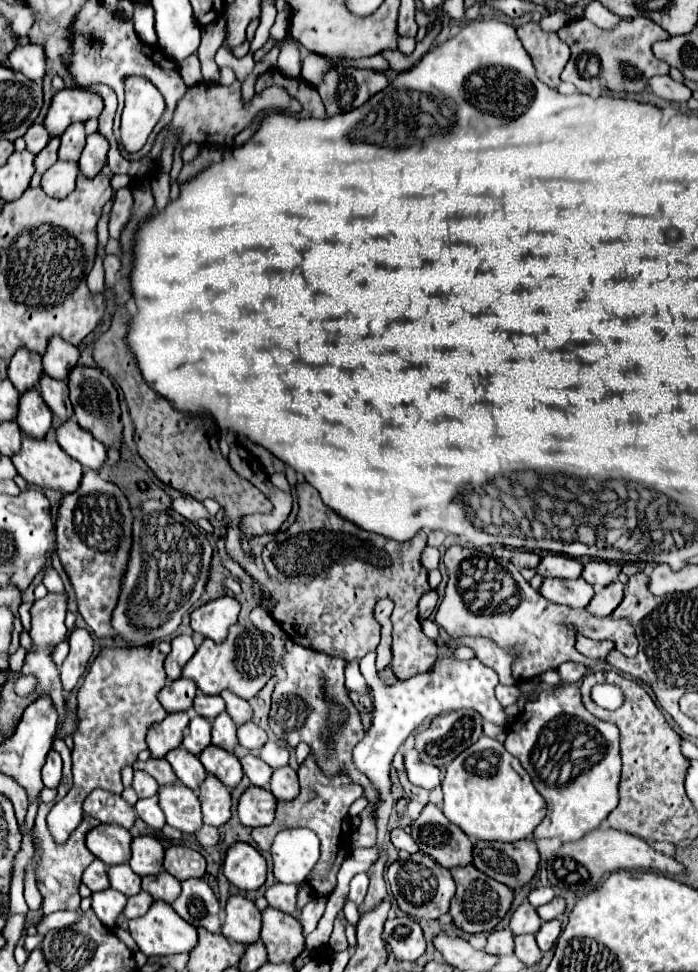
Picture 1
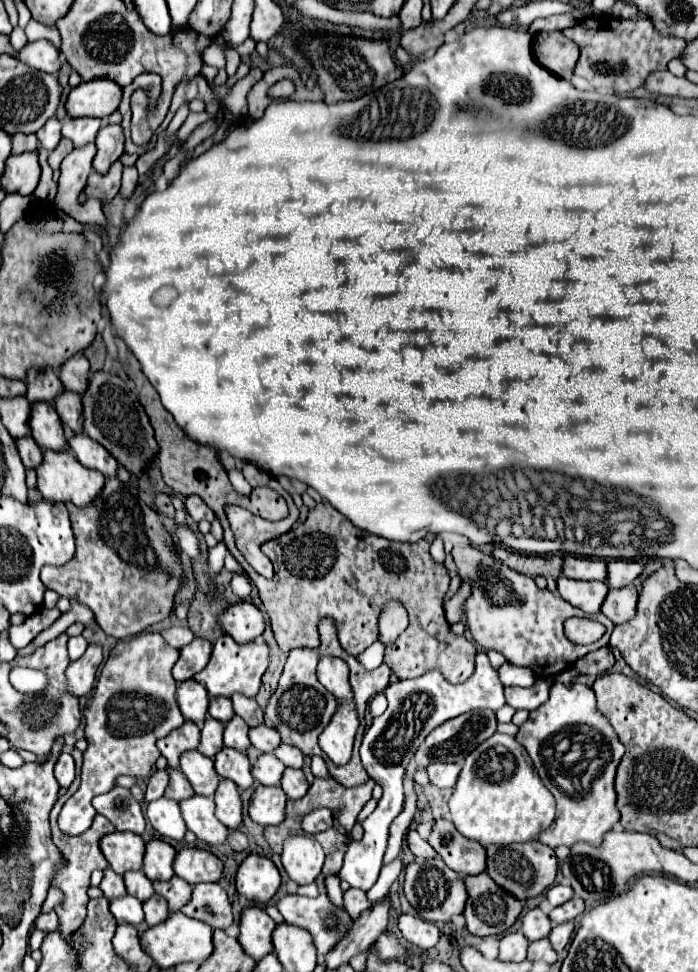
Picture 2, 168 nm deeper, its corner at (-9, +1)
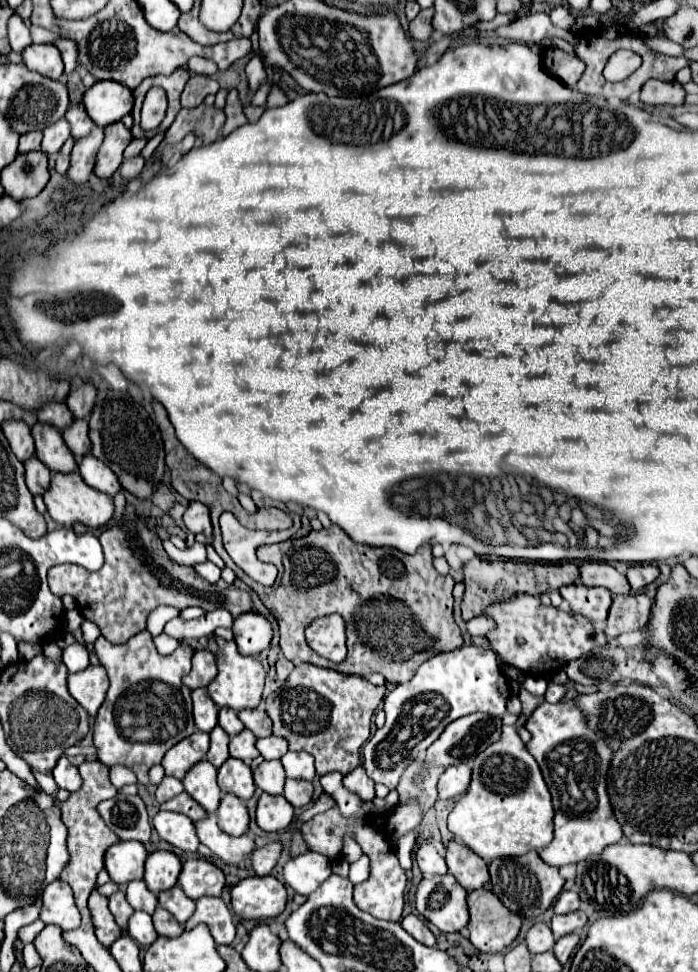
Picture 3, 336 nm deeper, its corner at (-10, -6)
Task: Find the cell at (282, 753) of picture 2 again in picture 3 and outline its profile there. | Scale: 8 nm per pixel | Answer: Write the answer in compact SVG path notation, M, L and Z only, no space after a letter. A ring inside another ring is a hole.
M286 752L280 758L286 776L288 778L300 778L300 780L312 780L316 776L314 770L314 758L306 752Z

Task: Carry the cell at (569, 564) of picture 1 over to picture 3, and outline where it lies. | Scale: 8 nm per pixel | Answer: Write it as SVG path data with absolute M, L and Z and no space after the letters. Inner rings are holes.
M582 562L580 580L584 586L602 586L612 594L628 594L630 586L624 574L606 562Z

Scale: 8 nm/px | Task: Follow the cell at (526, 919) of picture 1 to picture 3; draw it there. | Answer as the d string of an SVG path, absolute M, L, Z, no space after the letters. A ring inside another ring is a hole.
M536 922L528 932L526 932L526 946L532 954L540 954L540 952L548 952L554 946L554 934L550 930L548 924L544 922Z

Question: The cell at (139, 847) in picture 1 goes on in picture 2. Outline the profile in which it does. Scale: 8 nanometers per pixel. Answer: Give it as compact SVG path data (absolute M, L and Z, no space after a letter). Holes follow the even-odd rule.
M151 839L145 851L143 873L151 881L169 881L173 877L173 861L175 861L175 847L161 839Z

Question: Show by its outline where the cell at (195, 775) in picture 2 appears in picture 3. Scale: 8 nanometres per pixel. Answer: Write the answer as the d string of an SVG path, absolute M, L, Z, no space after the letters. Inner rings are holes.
M202 760L202 762L194 764L190 768L190 772L186 772L182 784L184 784L184 790L206 812L214 812L218 808L222 792L220 792L218 782L216 782L216 768L208 760Z

